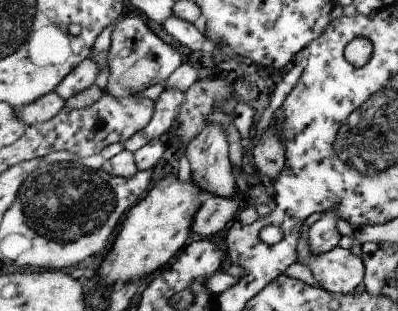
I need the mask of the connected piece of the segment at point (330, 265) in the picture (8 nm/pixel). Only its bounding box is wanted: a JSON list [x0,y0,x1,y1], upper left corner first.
[298,239,365,295]

